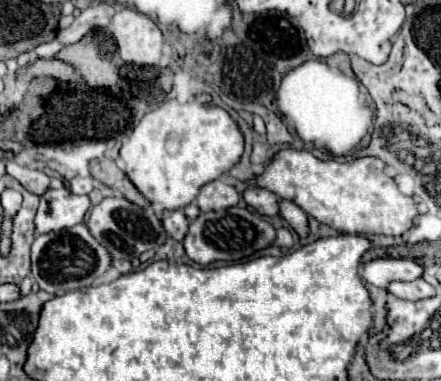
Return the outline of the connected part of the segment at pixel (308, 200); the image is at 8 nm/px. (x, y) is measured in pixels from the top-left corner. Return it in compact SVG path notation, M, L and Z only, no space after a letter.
M282 149L266 167L266 173L256 177L258 187L264 187L278 197L296 203L302 211L320 223L350 235L392 235L406 233L420 215L414 197L400 193L396 181L386 175L384 163L376 157L354 161L316 159L308 151Z

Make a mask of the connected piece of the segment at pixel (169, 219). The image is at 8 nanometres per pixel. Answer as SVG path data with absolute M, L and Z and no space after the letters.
M176 209L176 211L162 211L162 227L172 239L182 241L184 235L186 235L188 219L186 219L186 215L180 209Z

